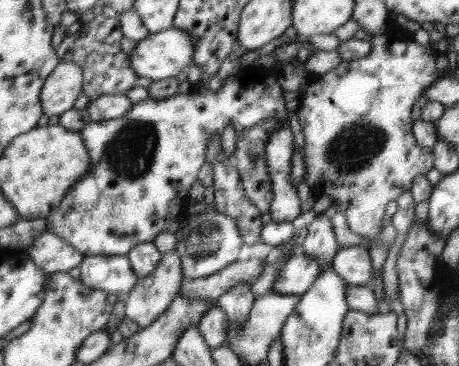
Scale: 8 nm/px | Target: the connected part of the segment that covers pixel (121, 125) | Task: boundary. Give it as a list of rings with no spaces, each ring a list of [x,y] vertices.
[[[252,65],[249,69],[240,69],[238,75],[223,82],[217,94],[212,90],[193,90],[189,94],[177,94],[175,97],[158,99],[149,96],[133,104],[123,117],[105,122],[91,122],[83,128],[85,143],[89,143],[89,155],[93,155],[91,175],[96,179],[99,197],[95,205],[75,203],[71,214],[65,215],[63,205],[56,210],[59,213],[55,227],[55,210],[46,217],[46,231],[61,236],[77,251],[85,256],[128,255],[140,243],[153,242],[156,237],[171,229],[177,223],[177,217],[185,211],[185,197],[189,189],[197,182],[199,167],[207,160],[208,145],[213,138],[221,137],[223,129],[231,123],[236,135],[243,129],[249,129],[259,122],[277,122],[277,129],[269,135],[265,144],[265,163],[269,169],[273,185],[273,201],[270,215],[273,222],[292,222],[301,215],[301,199],[297,197],[297,186],[291,179],[291,159],[293,159],[293,133],[289,127],[287,111],[281,111],[281,89],[279,83],[263,75],[263,69]]]

